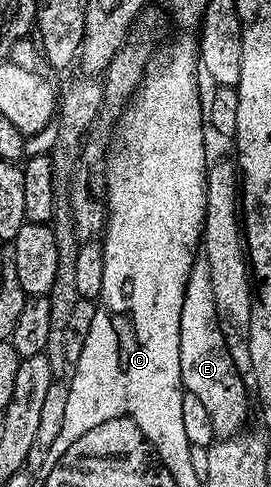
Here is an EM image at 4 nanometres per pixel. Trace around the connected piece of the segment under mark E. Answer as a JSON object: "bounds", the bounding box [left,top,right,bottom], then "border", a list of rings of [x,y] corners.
{"bounds":[180,263,248,438],"border":[[[207,263],[192,266],[192,274],[186,287],[186,295],[180,312],[180,383],[190,395],[198,395],[198,400],[210,414],[210,423],[214,423],[217,438],[232,437],[245,428],[244,420],[248,417],[248,389],[244,386],[245,374],[240,372],[222,335],[218,323],[218,307],[214,303],[214,287],[210,283],[210,267]]]}

